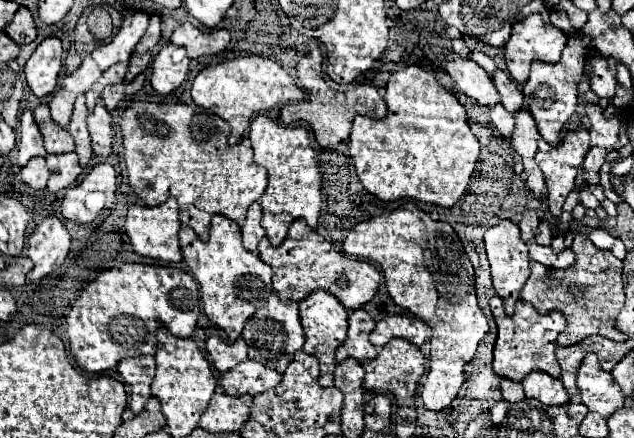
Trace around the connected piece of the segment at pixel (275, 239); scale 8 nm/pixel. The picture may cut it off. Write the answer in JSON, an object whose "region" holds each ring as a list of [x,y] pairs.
{"region":[[[257,115],[249,131],[251,147],[255,159],[267,169],[269,185],[261,195],[263,216],[261,226],[267,231],[267,239],[273,247],[281,245],[287,237],[287,229],[295,219],[305,219],[311,229],[317,229],[317,219],[321,213],[321,175],[317,163],[317,153],[309,145],[307,131],[303,127],[279,127],[265,115]]]}

